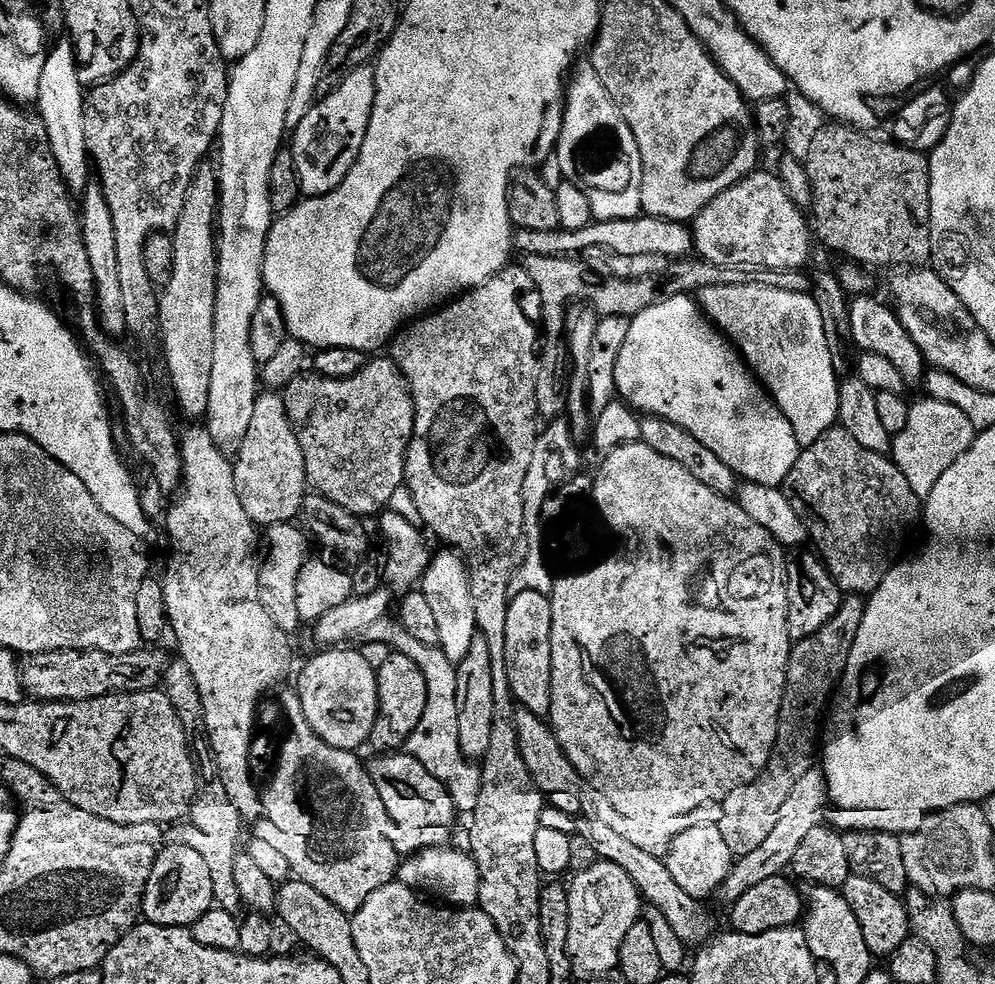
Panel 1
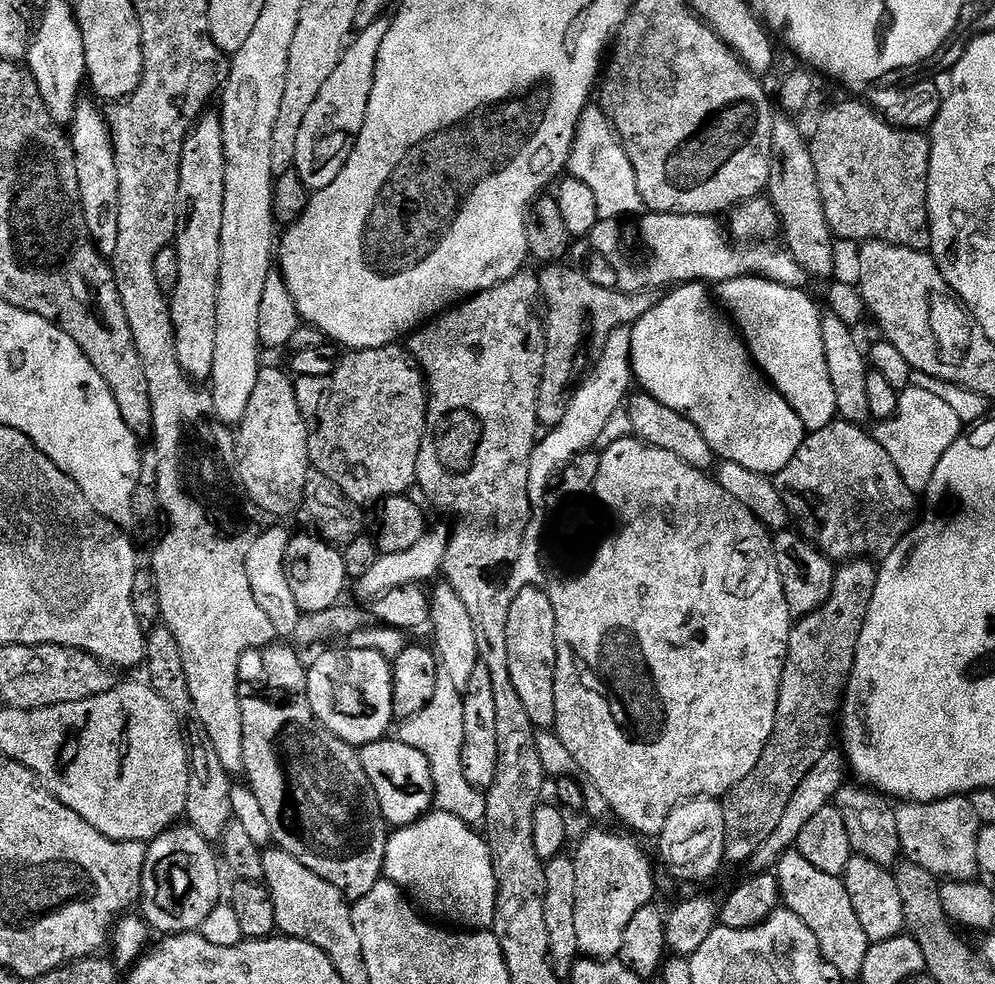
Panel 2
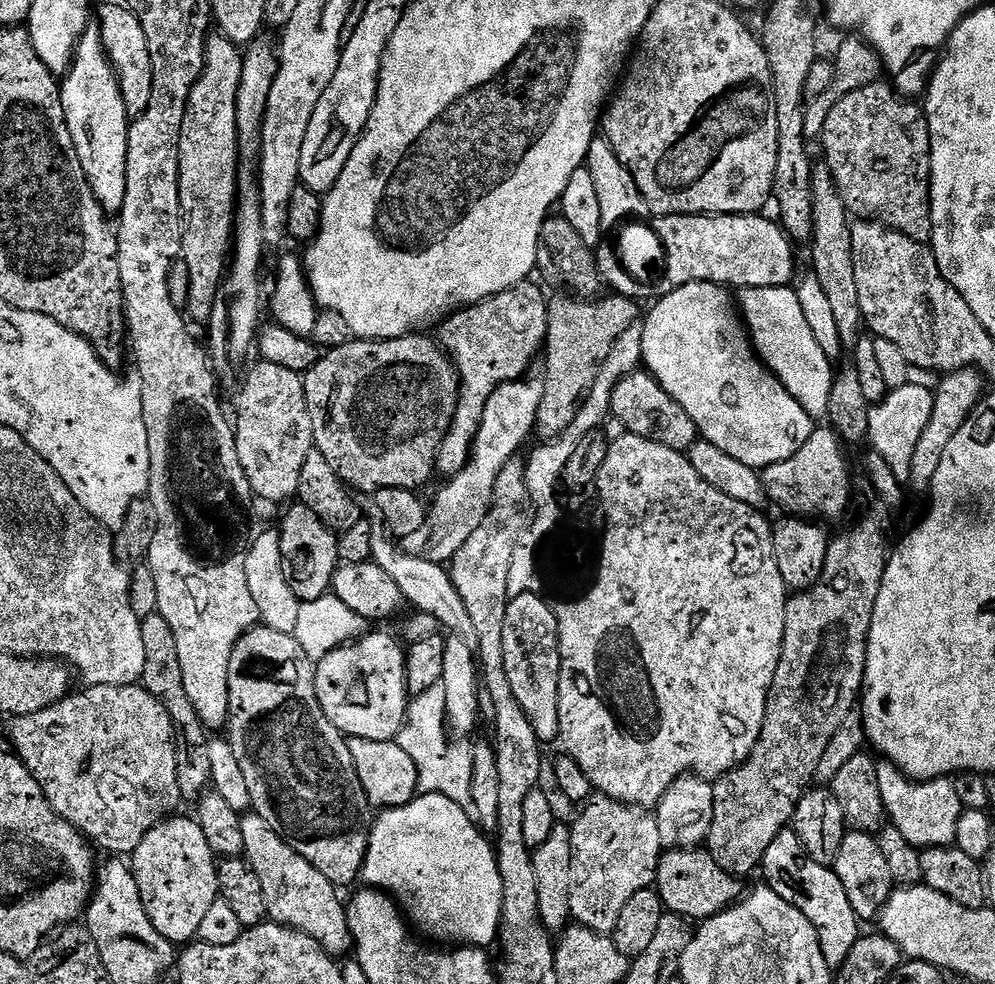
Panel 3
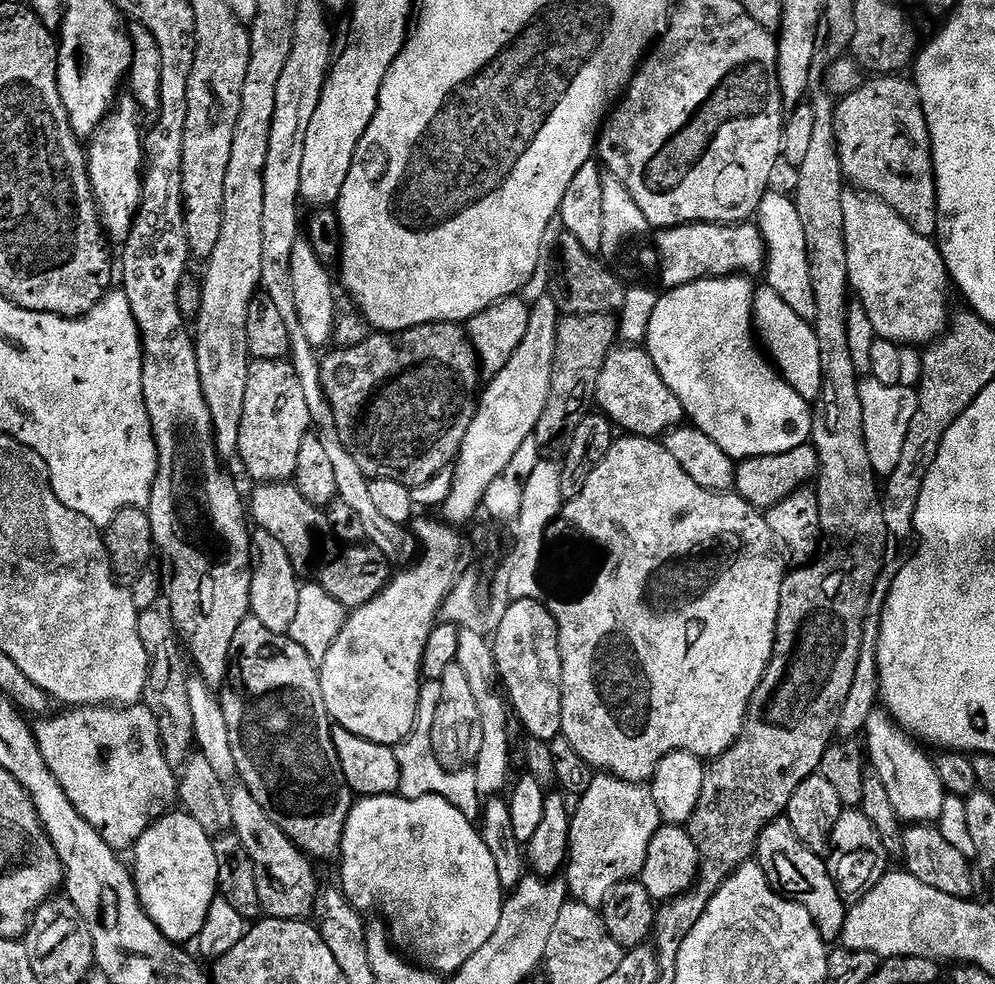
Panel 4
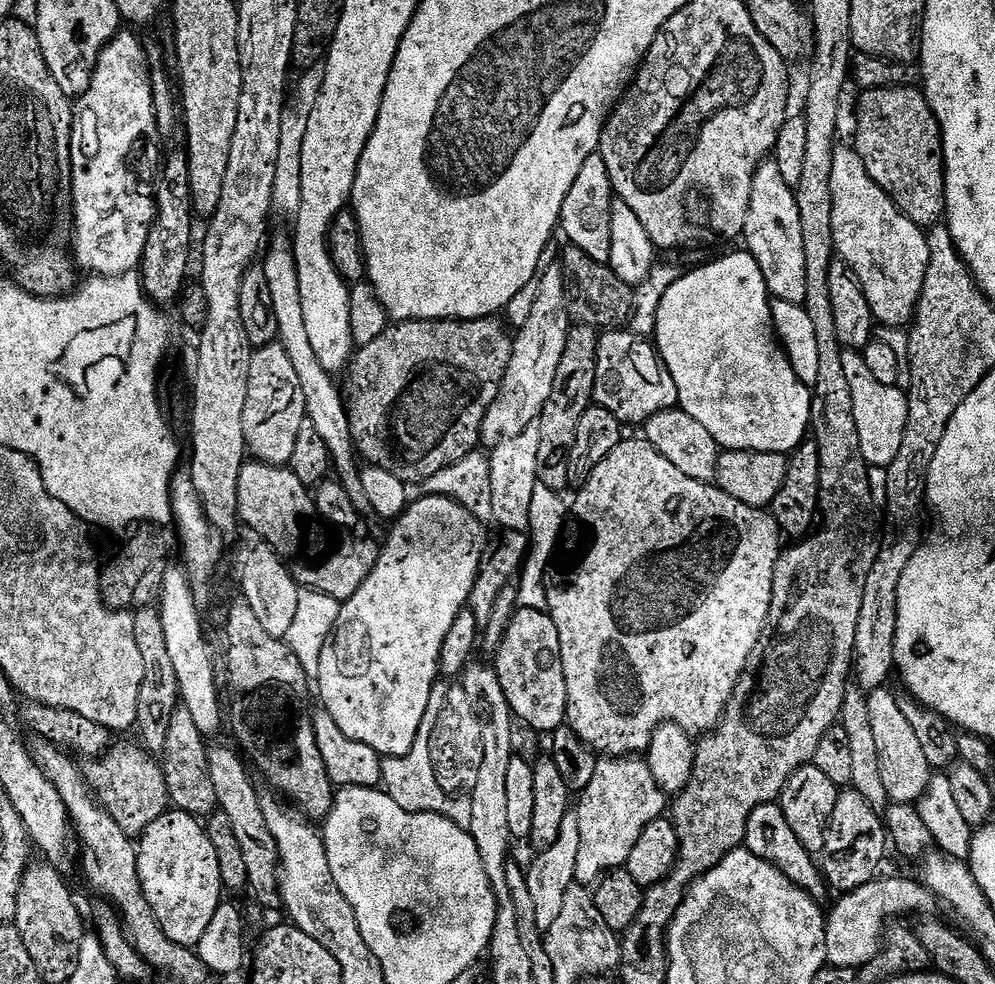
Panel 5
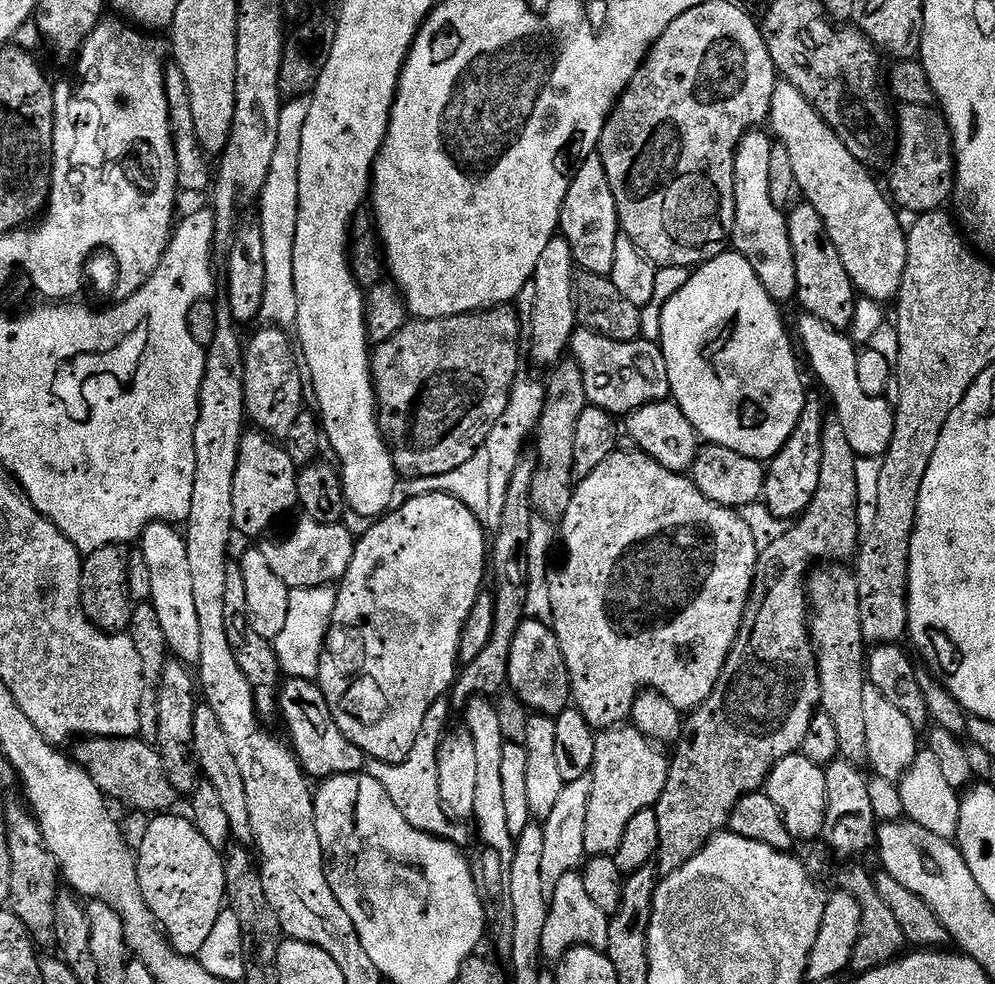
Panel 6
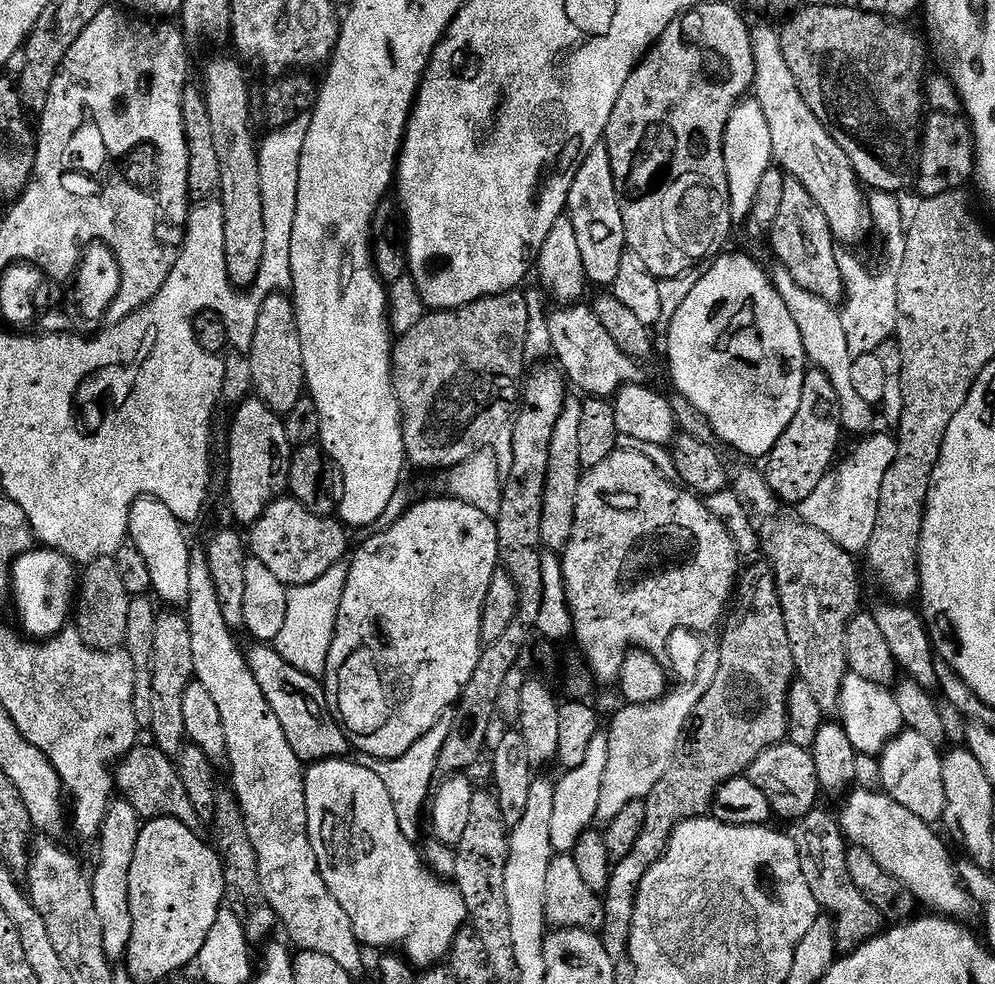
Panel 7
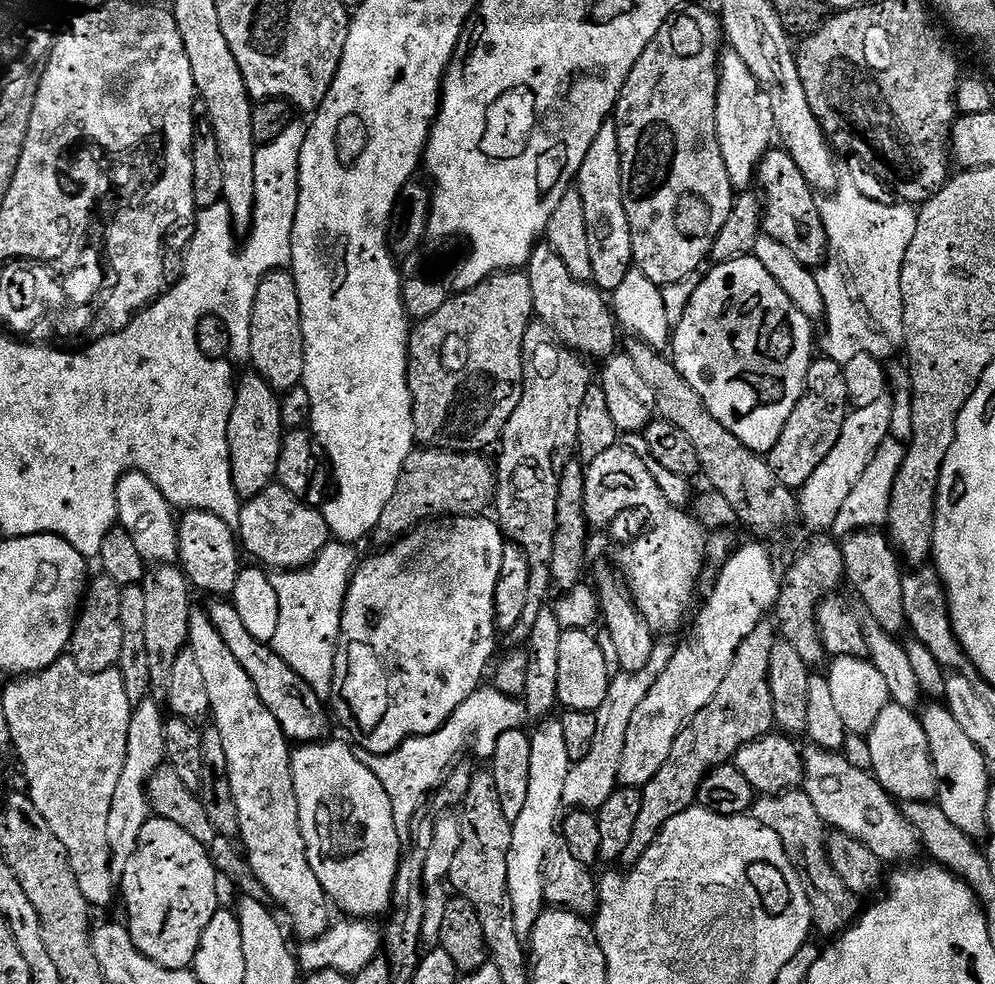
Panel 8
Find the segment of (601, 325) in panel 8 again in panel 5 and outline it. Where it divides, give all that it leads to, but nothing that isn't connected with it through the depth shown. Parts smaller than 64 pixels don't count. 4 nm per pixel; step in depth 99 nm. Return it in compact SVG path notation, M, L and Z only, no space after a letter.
M608 330L600 336L592 398L599 407L610 410L624 426L643 426L656 414L680 403L678 386L674 386L674 378L665 368L660 353L645 337L631 330Z

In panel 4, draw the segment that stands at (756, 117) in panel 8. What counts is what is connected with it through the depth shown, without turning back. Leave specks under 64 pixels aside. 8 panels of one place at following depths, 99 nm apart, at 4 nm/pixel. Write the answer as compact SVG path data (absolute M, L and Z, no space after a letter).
M765 192L758 213L758 227L767 247L766 280L767 287L773 288L782 297L782 302L794 310L802 319L812 322L816 318L814 306L814 286L810 278L808 265L808 247L806 232L802 230L802 220L798 218L795 199L780 192Z

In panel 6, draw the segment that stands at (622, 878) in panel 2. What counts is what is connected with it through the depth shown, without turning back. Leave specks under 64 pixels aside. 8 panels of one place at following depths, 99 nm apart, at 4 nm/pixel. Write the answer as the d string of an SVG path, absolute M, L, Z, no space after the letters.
M617 726L597 735L594 766L590 773L590 806L586 808L586 853L589 857L612 856L622 842L622 834L626 834L626 826L630 826L630 818L647 808L655 809L656 803L660 801L660 795L668 781L670 760L656 748L659 747L635 726Z

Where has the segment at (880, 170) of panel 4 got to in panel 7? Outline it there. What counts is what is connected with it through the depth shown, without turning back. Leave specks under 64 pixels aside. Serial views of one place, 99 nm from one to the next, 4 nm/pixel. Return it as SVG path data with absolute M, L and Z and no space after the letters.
M932 112L923 121L922 135L920 138L920 159L918 161L918 188L920 196L927 198L955 192L965 187L964 183L971 181L976 174L976 139L972 136L972 125L963 115L951 116L941 112Z

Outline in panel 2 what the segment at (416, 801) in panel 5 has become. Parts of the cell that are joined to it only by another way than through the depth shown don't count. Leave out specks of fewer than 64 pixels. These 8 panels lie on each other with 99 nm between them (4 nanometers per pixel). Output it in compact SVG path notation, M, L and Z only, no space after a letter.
M440 671L434 686L434 698L430 698L430 702L426 702L418 714L399 725L398 739L406 746L414 746L414 750L422 750L422 754L426 754L426 762L430 762L430 774L436 787L435 807L441 812L454 814L454 818L462 822L480 826L486 814L486 795L482 794L481 789L466 782L466 774L462 770L463 705L462 689L454 686L450 674Z

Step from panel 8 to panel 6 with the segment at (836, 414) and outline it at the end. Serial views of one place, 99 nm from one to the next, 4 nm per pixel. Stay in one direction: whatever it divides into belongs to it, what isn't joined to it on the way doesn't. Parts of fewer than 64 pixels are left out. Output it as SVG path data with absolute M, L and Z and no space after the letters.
M809 395L798 418L798 426L794 426L794 434L790 434L786 446L782 446L779 454L773 456L767 465L768 477L762 500L780 520L788 522L803 516L818 490L818 474L822 474L822 430L825 419L823 402Z

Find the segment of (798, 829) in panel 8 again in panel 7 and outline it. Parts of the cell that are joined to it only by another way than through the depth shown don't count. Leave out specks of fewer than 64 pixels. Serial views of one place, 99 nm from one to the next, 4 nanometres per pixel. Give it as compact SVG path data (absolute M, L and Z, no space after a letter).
M817 810L799 821L798 828L804 831L798 836L798 847L804 855L804 874L821 909L834 921L837 945L844 950L855 950L867 940L880 935L886 924L885 917L866 899L864 892L851 878L848 869L850 845L844 839L837 817Z

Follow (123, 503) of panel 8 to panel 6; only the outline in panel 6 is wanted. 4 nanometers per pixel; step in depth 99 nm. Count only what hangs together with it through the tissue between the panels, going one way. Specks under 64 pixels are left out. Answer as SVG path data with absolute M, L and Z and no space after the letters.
M157 522L152 524L146 529L143 536L138 541L139 551L143 552L146 558L146 566L150 566L150 590L152 591L151 604L154 606L154 610L158 614L158 622L162 622L162 634L166 634L166 642L168 643L168 651L172 653L177 659L180 659L183 664L189 666L196 666L200 663L200 655L202 654L202 626L198 626L198 609L194 606L194 589L192 580L190 578L190 561L187 560L186 554L186 542L184 541L183 535L173 525L166 524L163 522Z

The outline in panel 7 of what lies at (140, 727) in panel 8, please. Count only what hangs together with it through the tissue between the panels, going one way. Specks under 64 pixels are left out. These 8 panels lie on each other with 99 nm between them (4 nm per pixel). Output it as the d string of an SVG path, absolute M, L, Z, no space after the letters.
M123 798L113 799L104 824L100 827L100 862L96 866L96 873L91 873L90 879L94 894L94 910L98 910L98 918L102 922L102 946L112 962L125 959L132 937L130 866L134 863L134 849L138 846L141 827L142 821L138 810L134 810L134 806L130 806L130 802Z

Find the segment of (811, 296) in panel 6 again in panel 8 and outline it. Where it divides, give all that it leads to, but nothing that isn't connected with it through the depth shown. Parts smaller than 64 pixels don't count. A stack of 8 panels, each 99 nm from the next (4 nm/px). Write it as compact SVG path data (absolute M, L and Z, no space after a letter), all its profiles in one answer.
M783 150L768 151L760 160L758 184L764 187L762 196L766 201L763 235L774 238L774 242L782 242L782 246L786 246L786 250L790 250L798 262L815 269L825 259L828 239L817 197L812 197L815 196L814 190L806 182L802 170L798 170L798 162L794 162L794 158Z

